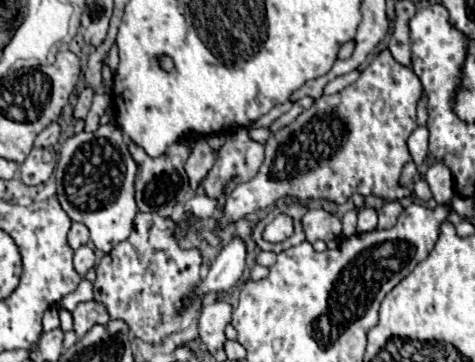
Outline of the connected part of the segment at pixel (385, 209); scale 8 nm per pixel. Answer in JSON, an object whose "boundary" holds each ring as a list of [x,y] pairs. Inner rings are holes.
{"boundary":[[[386,202],[382,206],[382,210],[378,212],[378,228],[392,228],[396,224],[396,218],[400,216],[402,212],[402,206],[400,202]]]}

